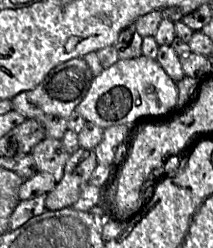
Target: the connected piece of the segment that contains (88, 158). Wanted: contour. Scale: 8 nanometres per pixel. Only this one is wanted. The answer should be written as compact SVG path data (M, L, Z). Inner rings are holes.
M80 147L71 154L64 166L61 180L52 191L47 193L46 209L60 210L73 206L89 184L89 179L97 164L98 160L94 149Z

